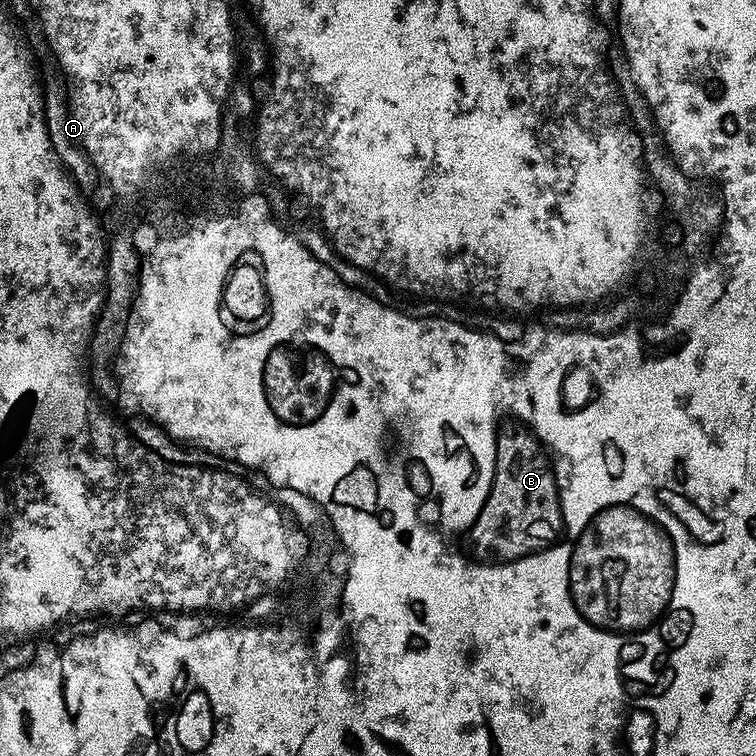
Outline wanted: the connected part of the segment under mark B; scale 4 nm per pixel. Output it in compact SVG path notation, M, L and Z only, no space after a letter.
M511 407L500 408L492 423L492 477L488 480L484 500L480 500L480 508L476 508L476 516L453 530L439 503L430 496L425 494L418 502L416 516L420 524L430 529L447 548L454 544L456 560L464 560L464 564L472 564L472 568L509 568L523 560L544 556L544 552L556 552L560 544L568 544L568 515L564 513L564 488L560 488L560 460L556 460L556 448L540 436L532 420L520 416L520 412L512 412Z

